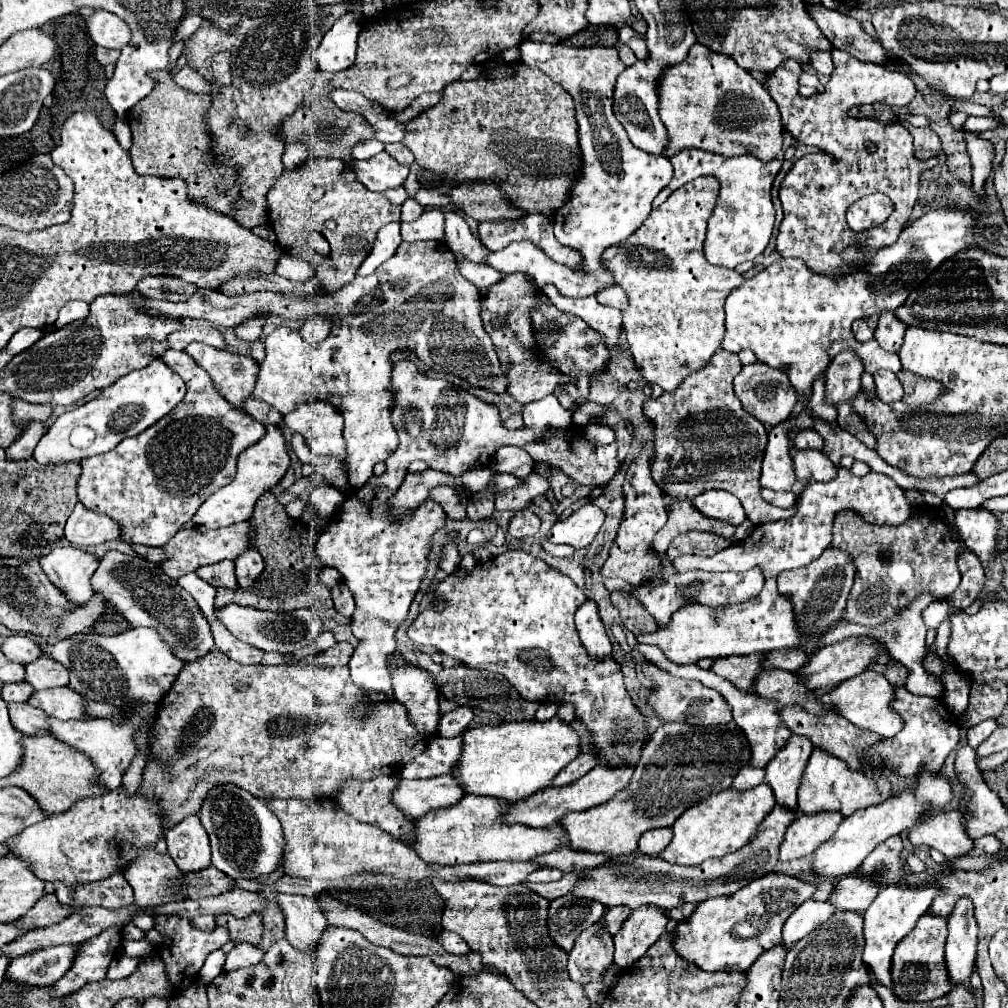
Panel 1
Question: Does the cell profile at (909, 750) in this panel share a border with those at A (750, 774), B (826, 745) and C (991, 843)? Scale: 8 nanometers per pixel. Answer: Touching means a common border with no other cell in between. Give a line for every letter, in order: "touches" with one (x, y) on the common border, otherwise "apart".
A: apart
B: touches (864, 750)
C: apart

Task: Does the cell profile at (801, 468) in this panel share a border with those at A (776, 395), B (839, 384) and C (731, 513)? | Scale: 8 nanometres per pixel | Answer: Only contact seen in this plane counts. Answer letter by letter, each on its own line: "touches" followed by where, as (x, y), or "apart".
A: apart
B: apart
C: apart

